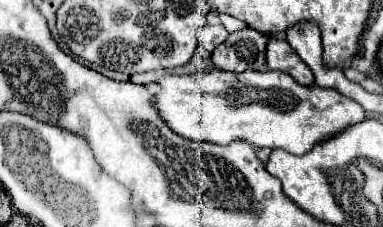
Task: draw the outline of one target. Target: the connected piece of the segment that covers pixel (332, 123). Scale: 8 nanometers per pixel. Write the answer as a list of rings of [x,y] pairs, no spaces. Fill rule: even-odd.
[[[212,70],[192,76],[164,76],[162,80],[158,80],[158,86],[160,90],[156,92],[156,106],[160,116],[176,134],[196,142],[230,144],[232,140],[244,140],[256,148],[282,148],[290,154],[304,156],[316,144],[326,142],[336,134],[340,134],[344,128],[366,120],[366,112],[356,100],[332,88],[300,86],[286,72],[246,70],[244,74],[234,74],[234,72]]]

